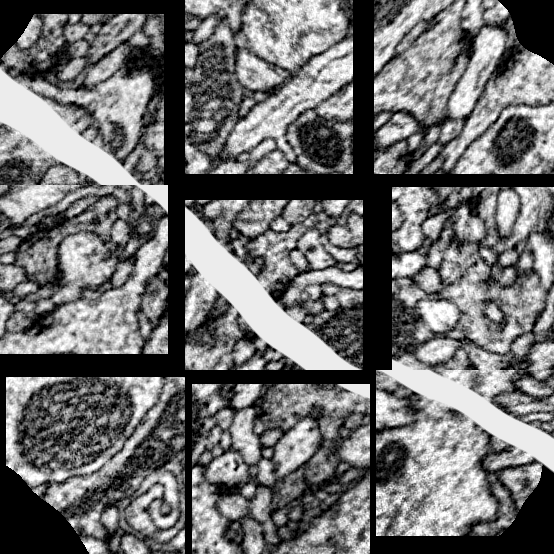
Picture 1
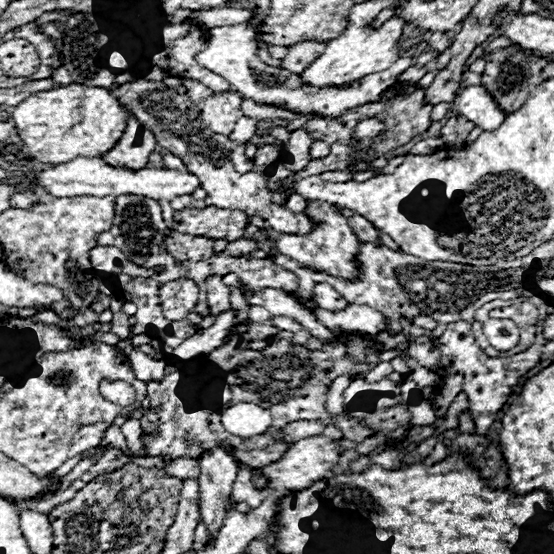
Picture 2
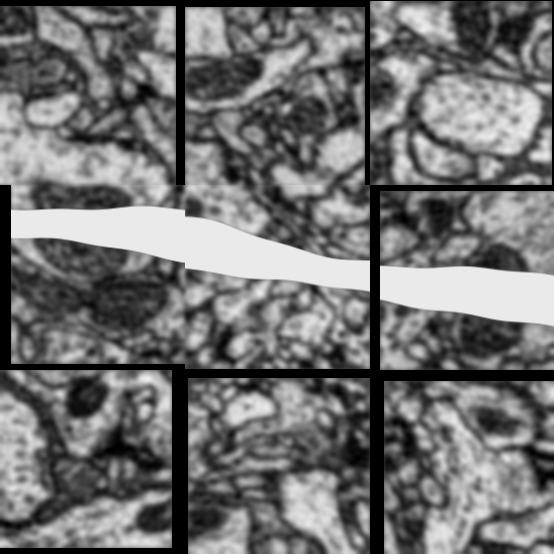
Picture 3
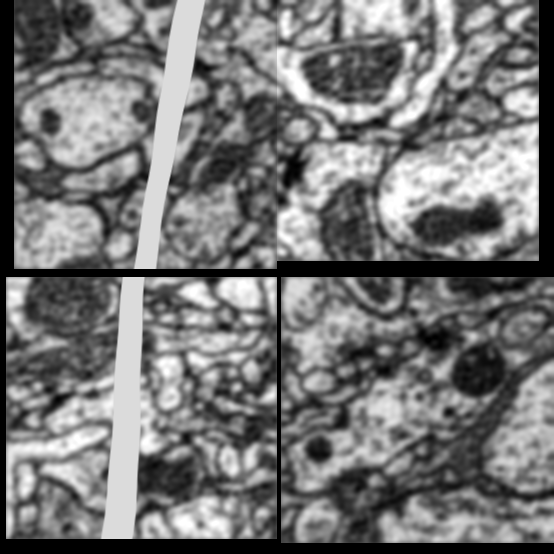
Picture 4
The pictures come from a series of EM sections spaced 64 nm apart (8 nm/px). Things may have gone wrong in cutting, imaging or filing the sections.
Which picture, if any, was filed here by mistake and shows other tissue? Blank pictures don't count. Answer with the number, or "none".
none

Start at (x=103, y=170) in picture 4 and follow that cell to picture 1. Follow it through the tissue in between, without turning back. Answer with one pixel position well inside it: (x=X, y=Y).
(x=254, y=74)

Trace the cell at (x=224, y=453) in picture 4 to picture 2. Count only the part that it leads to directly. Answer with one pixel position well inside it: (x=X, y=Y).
(x=179, y=535)

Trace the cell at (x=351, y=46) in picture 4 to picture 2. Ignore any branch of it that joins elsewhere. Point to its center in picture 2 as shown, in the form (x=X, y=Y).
(x=229, y=55)

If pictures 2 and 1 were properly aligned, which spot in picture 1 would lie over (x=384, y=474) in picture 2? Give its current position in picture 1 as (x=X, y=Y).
(x=344, y=511)

